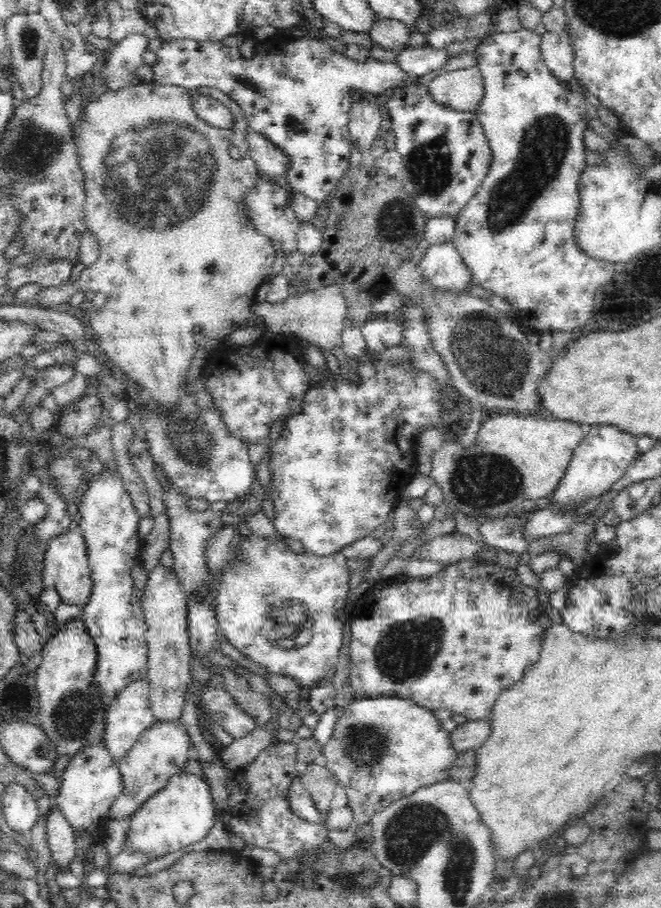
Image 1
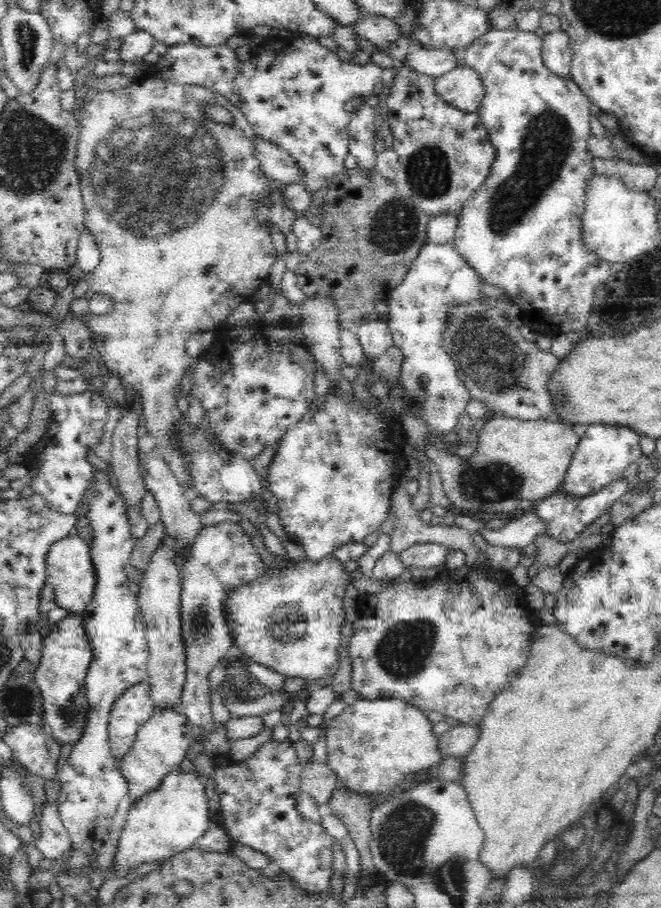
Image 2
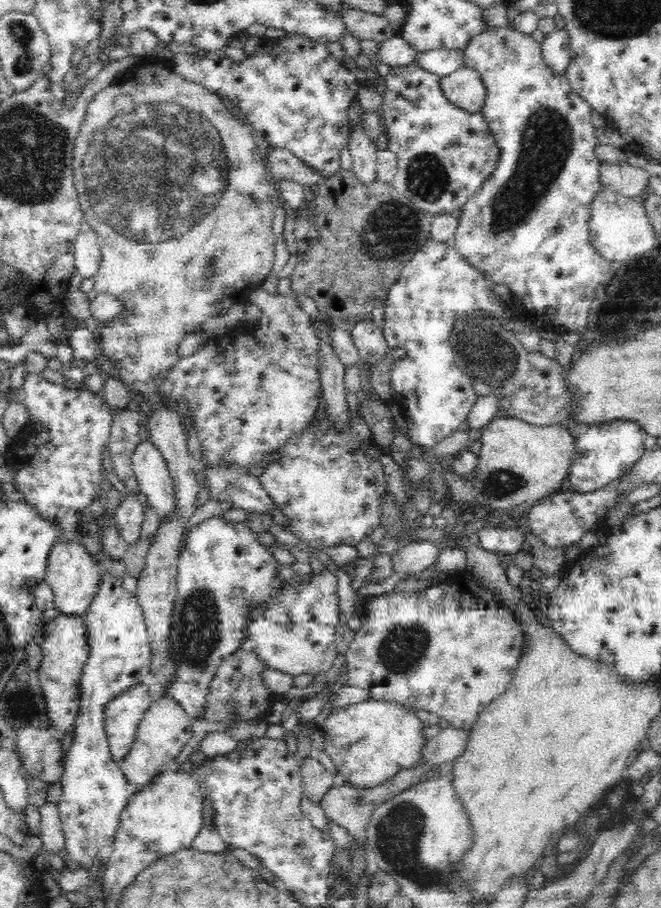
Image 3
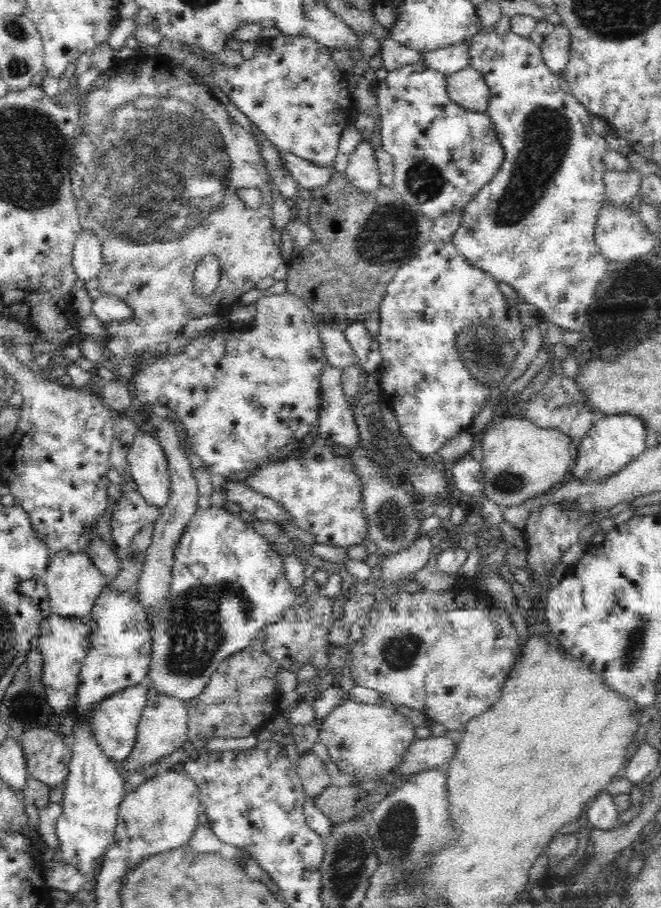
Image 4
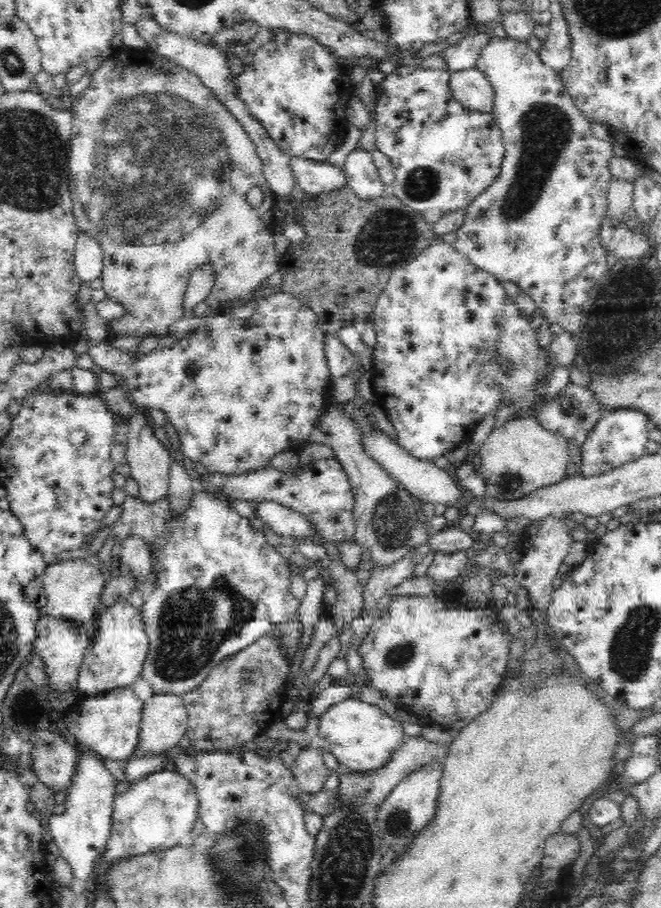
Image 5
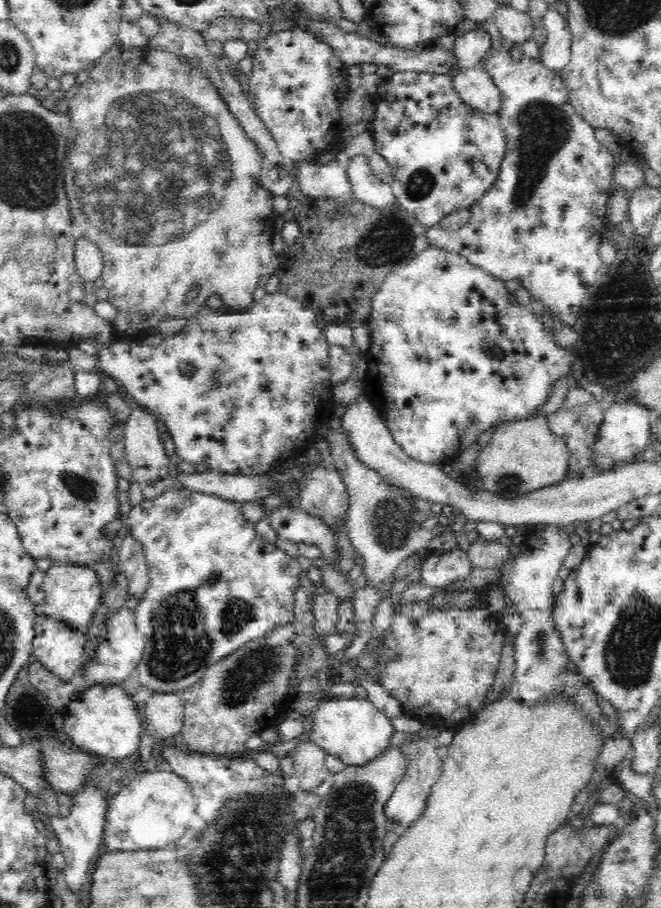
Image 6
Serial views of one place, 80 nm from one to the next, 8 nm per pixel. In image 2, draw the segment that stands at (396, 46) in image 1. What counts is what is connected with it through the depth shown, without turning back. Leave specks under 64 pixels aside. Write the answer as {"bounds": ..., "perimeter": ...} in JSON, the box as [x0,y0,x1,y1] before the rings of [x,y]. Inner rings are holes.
{"bounds":[352,13,405,50],"perimeter":[[[365,13],[352,28],[359,36],[382,50],[405,38],[400,26],[394,20],[369,13]]]}

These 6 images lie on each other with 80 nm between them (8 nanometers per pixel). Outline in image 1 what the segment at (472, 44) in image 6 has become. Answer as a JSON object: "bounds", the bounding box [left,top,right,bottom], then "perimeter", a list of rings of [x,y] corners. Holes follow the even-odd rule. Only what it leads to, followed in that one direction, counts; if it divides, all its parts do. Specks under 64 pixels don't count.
{"bounds":[397,46,450,77],"perimeter":[[[430,46],[408,47],[397,53],[397,63],[408,74],[421,77],[430,73],[438,74],[450,58],[446,49],[435,49]]]}

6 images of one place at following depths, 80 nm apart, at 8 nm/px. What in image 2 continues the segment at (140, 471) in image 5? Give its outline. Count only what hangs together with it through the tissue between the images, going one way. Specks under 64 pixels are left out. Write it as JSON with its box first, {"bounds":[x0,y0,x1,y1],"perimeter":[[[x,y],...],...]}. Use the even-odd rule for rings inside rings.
{"bounds":[137,452,240,564],"perimeter":[[[157,452],[140,453],[137,454],[140,459],[140,468],[143,474],[144,483],[147,489],[152,489],[154,497],[160,505],[161,520],[164,521],[167,538],[173,541],[173,556],[180,558],[182,564],[188,562],[188,558],[192,556],[192,548],[202,532],[204,526],[214,526],[224,521],[239,521],[240,514],[236,514],[228,509],[220,509],[216,511],[211,508],[210,512],[199,513],[192,510],[191,495],[184,492],[184,487],[180,485],[180,481],[170,471],[169,464],[162,460]]]}

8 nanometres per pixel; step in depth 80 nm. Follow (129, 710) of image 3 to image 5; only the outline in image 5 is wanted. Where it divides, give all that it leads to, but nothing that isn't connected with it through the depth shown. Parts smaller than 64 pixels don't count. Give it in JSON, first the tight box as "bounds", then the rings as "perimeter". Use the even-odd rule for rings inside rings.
{"bounds":[64,688,144,760],"perimeter":[[[132,688],[114,689],[98,697],[86,698],[83,701],[78,699],[68,708],[64,725],[78,742],[90,746],[103,757],[114,760],[130,759],[138,744],[144,703]]]}

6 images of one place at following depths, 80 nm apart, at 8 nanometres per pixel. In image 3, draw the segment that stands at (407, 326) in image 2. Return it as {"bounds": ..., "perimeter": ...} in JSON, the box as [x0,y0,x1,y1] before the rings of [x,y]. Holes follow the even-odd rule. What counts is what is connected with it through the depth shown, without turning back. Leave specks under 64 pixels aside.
{"bounds":[384,239,520,452],"perimeter":[[[428,239],[426,244],[416,252],[414,258],[402,270],[398,282],[392,285],[384,304],[384,335],[389,350],[400,348],[406,350],[406,356],[392,364],[390,384],[394,390],[393,401],[406,411],[410,418],[407,432],[409,440],[429,452],[443,438],[456,432],[466,422],[472,406],[478,396],[472,389],[470,378],[456,365],[455,357],[449,346],[449,334],[458,318],[471,310],[484,310],[490,315],[500,317],[505,326],[517,330],[520,325],[511,322],[511,312],[503,307],[505,304],[490,289],[490,282],[474,265],[471,265],[452,243],[436,242]]]}

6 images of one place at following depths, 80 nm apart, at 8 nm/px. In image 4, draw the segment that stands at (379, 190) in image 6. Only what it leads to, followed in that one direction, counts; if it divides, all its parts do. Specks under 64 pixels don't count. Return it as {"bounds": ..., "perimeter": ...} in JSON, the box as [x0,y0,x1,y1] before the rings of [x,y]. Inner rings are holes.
{"bounds":[344,139,381,191],"perimeter":[[[368,139],[360,140],[344,171],[350,182],[362,191],[371,191],[381,185],[376,151],[376,147]]]}

